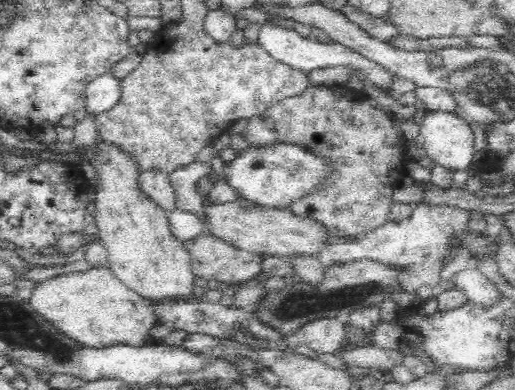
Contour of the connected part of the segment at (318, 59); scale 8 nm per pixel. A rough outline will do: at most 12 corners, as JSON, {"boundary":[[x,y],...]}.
{"boundary":[[267,21],[258,42],[272,58],[309,72],[349,67],[379,89],[391,87],[380,64],[331,39],[320,43]]}

